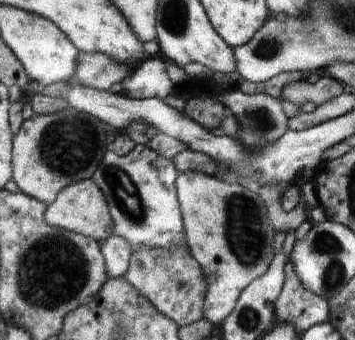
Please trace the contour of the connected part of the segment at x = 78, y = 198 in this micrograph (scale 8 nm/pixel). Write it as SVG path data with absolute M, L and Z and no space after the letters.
M92 178L74 182L64 187L61 193L57 195L54 203L47 204L45 220L52 227L90 237L100 243L114 235L112 233L114 223L110 217L108 203L106 203L104 193L100 191L100 187Z

